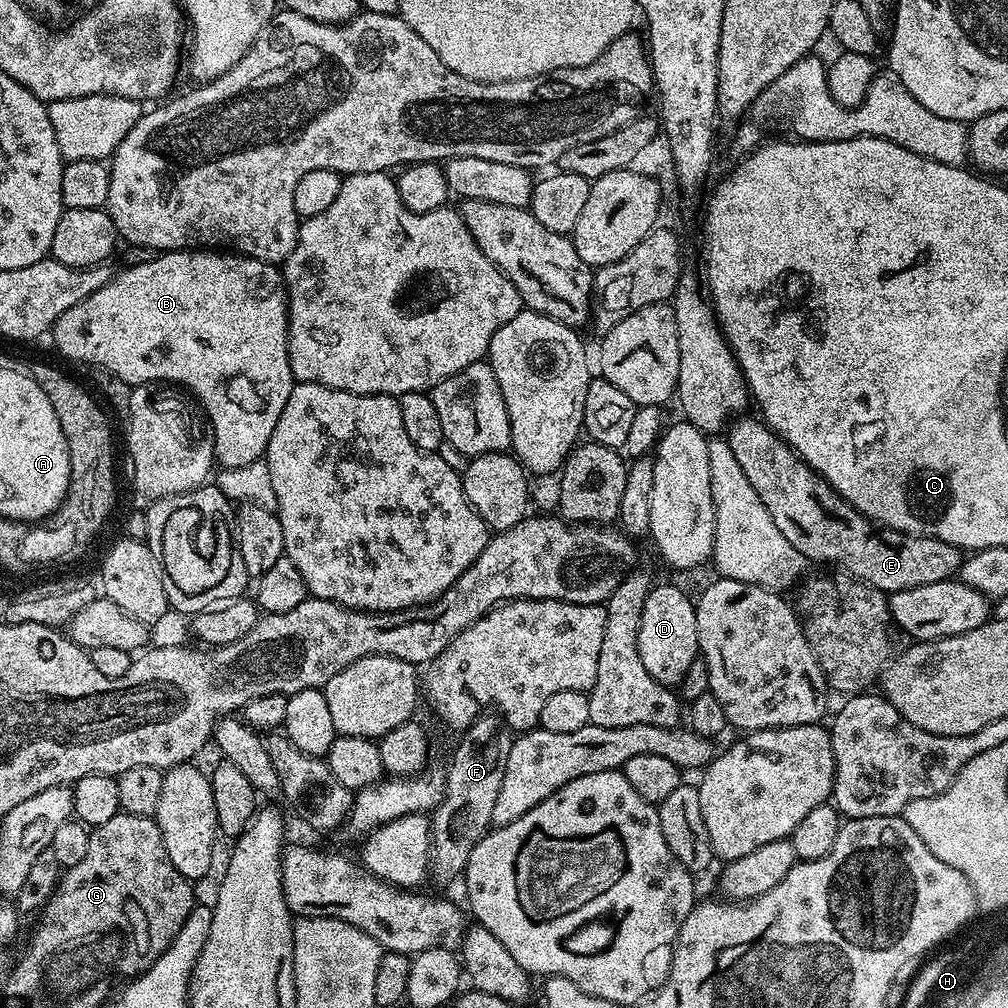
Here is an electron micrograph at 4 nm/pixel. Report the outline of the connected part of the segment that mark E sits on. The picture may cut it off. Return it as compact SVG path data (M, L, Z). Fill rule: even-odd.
M741 415L727 425L730 451L738 466L742 466L742 474L746 474L750 486L754 486L754 494L762 498L766 514L774 518L774 526L778 526L782 538L801 552L805 561L841 564L849 577L885 594L950 580L959 573L966 559L961 549L929 536L910 536L907 532L891 530L872 532L873 521L828 487L767 424L748 415Z

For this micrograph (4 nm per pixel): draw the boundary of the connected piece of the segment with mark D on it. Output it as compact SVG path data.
M657 583L648 592L646 606L642 606L642 626L638 626L638 654L642 658L642 666L650 670L650 674L658 683L678 686L682 678L686 678L686 670L690 670L690 662L694 662L699 651L696 606L693 597L688 597L676 584Z

